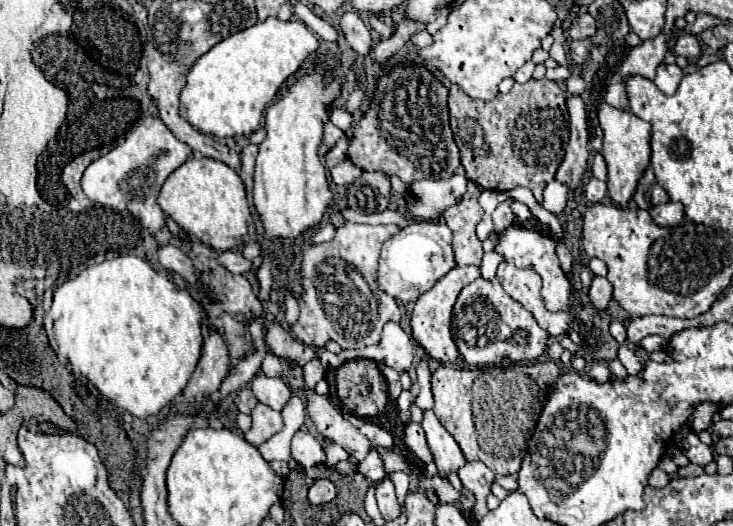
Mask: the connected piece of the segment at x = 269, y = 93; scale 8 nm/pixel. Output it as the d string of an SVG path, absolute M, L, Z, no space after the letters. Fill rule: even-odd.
M267 18L265 22L257 22L255 26L241 30L223 42L215 44L209 52L195 60L191 70L187 72L187 84L181 90L181 116L193 124L199 132L211 134L215 138L227 136L249 136L255 132L263 120L263 110L275 100L279 86L299 70L305 58L313 56L319 48L315 34L301 22L289 20L281 22L279 18Z

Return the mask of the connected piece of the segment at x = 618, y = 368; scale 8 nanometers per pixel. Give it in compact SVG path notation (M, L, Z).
M611 360L607 364L607 368L611 372L611 380L627 380L627 376L629 376L627 370L625 370L625 366L619 360Z

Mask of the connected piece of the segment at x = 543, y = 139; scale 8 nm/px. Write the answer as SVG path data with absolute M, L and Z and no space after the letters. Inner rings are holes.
M531 78L525 84L515 82L507 94L497 94L493 100L469 98L453 84L449 88L449 114L453 136L461 150L461 164L469 180L489 190L525 186L541 200L545 184L553 180L563 160L563 130L569 126L565 92L557 82L547 78Z

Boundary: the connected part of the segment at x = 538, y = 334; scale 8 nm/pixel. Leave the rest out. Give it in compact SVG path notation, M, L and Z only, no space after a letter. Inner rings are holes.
M497 276L493 280L477 278L461 290L453 306L451 336L463 360L471 366L503 366L505 360L513 364L533 362L547 350L549 342L549 334L539 328L537 320L523 304L503 290Z

